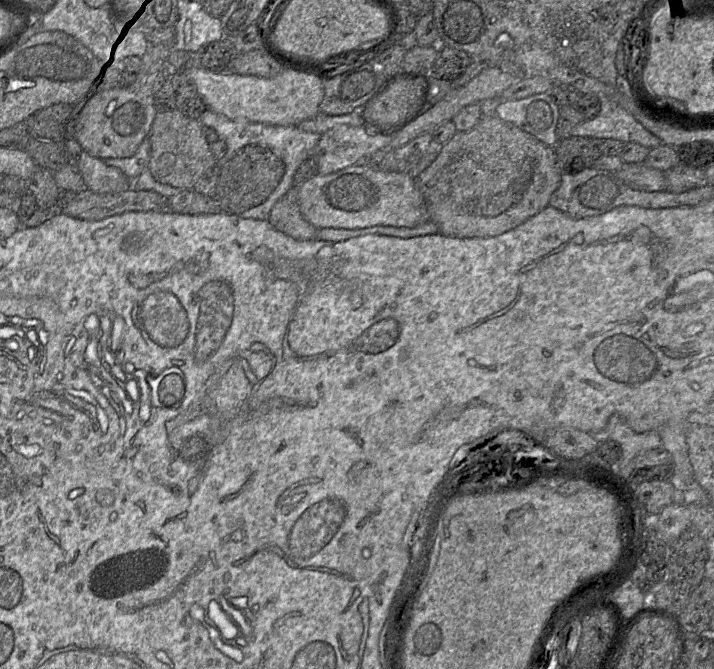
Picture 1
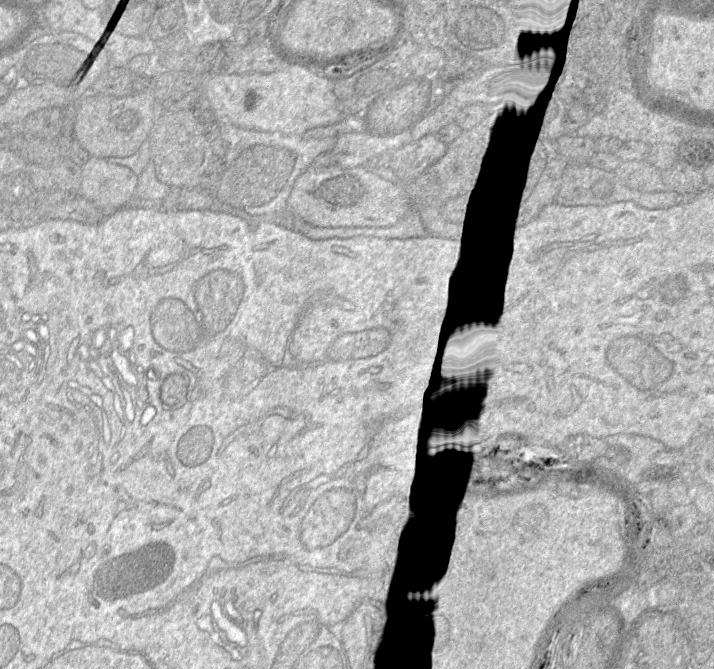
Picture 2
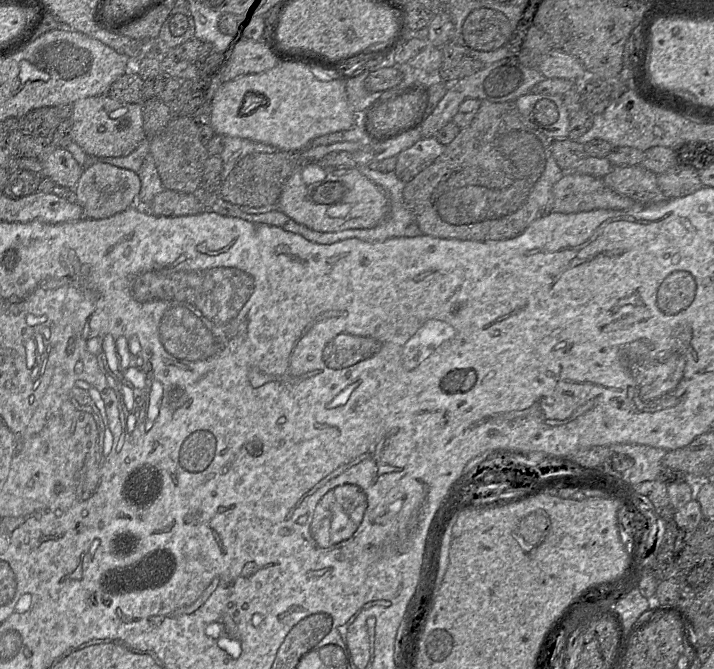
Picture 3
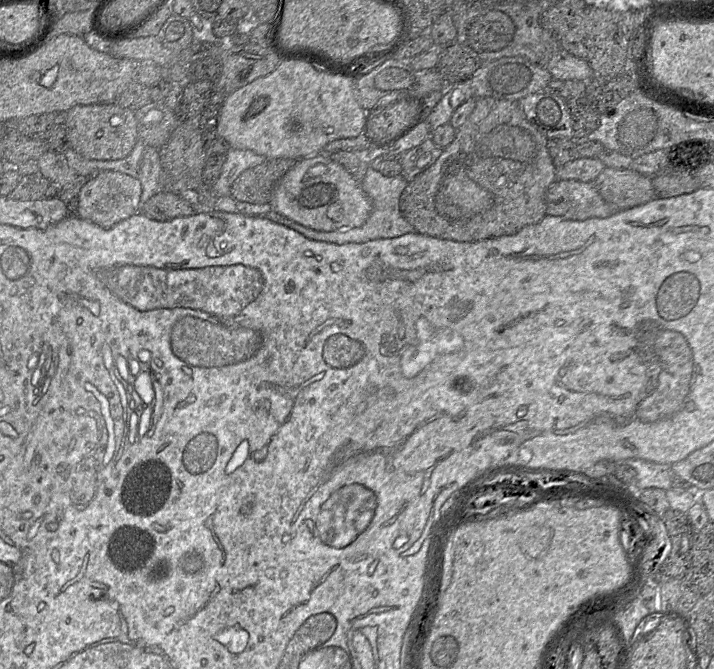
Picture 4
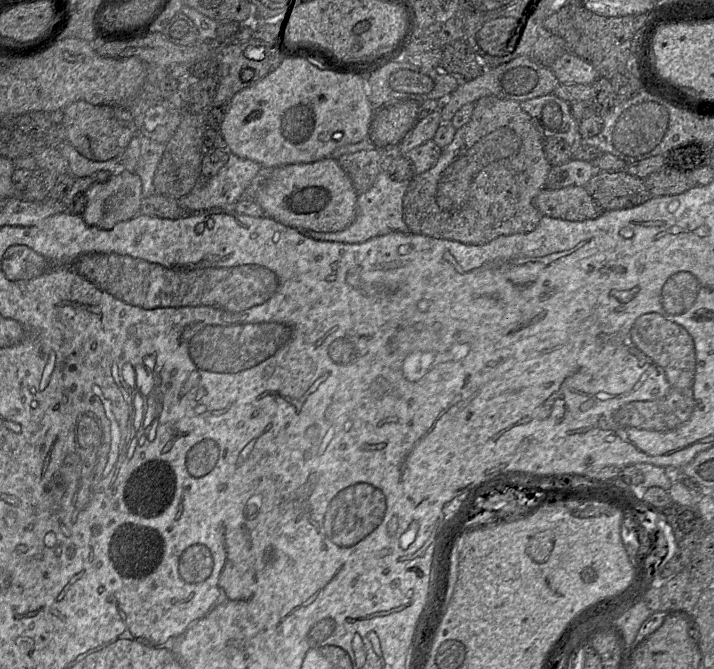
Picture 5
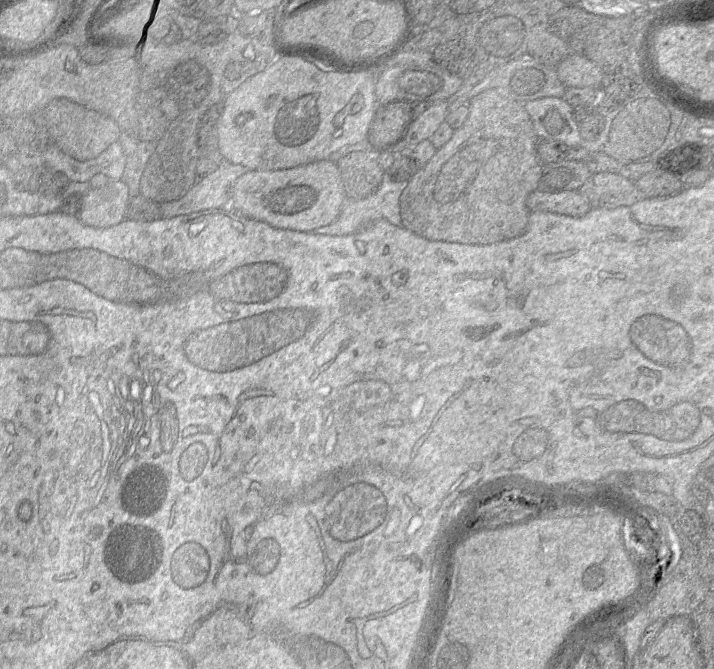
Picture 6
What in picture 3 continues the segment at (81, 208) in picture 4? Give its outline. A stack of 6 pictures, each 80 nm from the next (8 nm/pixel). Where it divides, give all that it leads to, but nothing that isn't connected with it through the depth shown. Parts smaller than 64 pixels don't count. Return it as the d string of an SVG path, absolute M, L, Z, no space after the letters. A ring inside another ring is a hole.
M98 162L84 167L82 174L74 188L78 203L83 210L84 218L103 220L137 203L140 192L140 178L138 173L115 165Z

